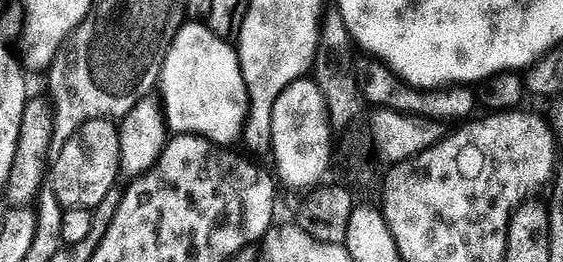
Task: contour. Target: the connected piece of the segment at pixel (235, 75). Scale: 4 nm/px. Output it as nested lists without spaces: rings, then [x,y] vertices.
[[[194,20],[184,23],[182,29],[179,30],[174,42],[171,45],[169,56],[166,57],[166,62],[162,68],[162,76],[159,85],[159,98],[162,103],[162,109],[166,120],[168,129],[174,134],[196,134],[199,137],[210,139],[210,141],[219,148],[232,147],[231,144],[237,142],[242,137],[243,126],[247,121],[247,113],[250,110],[250,98],[248,96],[247,85],[244,82],[243,69],[240,66],[240,60],[236,47],[223,39],[216,36],[215,33],[208,27],[206,23],[201,24],[194,22]]]

